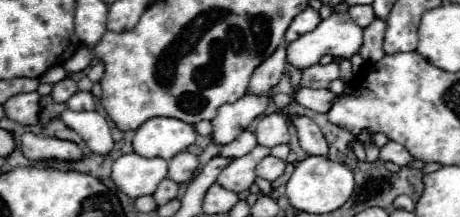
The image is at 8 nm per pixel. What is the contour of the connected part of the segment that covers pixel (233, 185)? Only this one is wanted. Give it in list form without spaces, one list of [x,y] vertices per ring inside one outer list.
[[[256,145],[248,155],[234,159],[228,167],[224,167],[224,171],[218,177],[218,185],[222,185],[228,191],[234,191],[234,193],[242,193],[242,191],[250,189],[250,185],[256,179],[256,173],[254,173],[256,165],[268,155],[270,155],[268,147]]]

